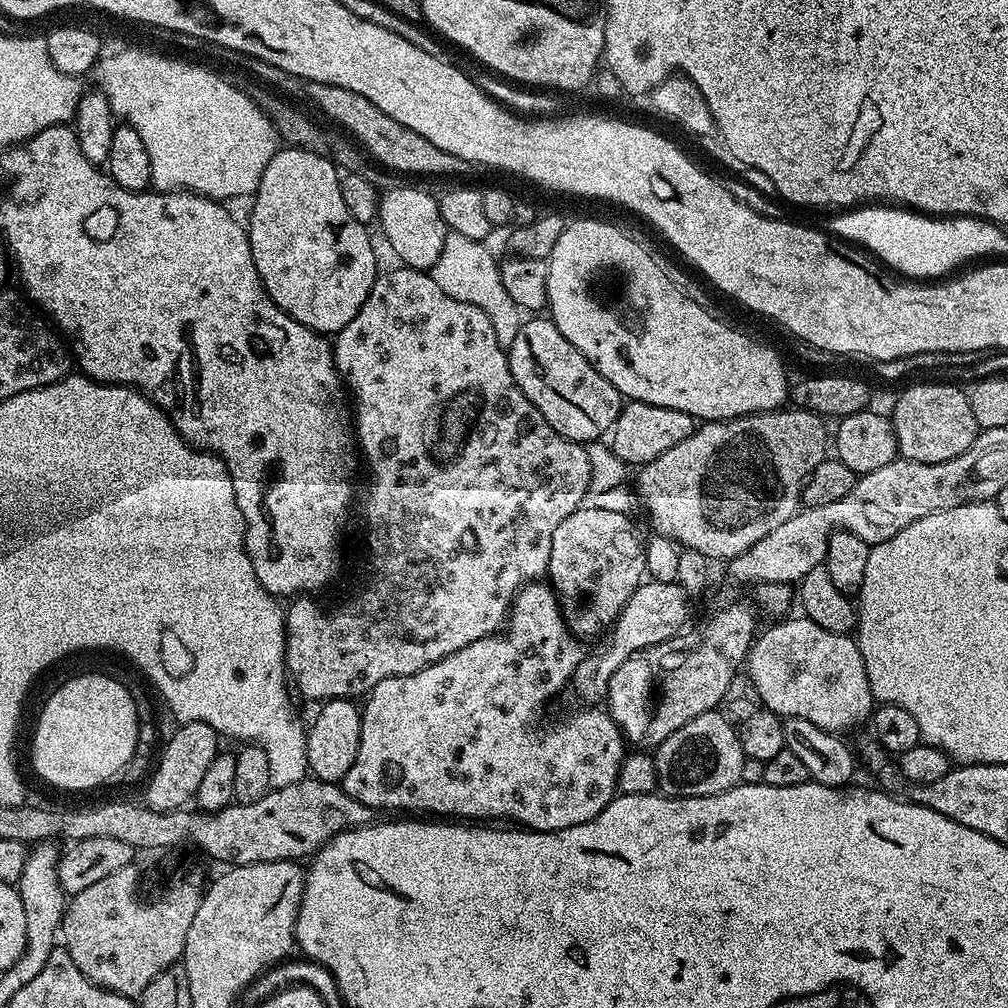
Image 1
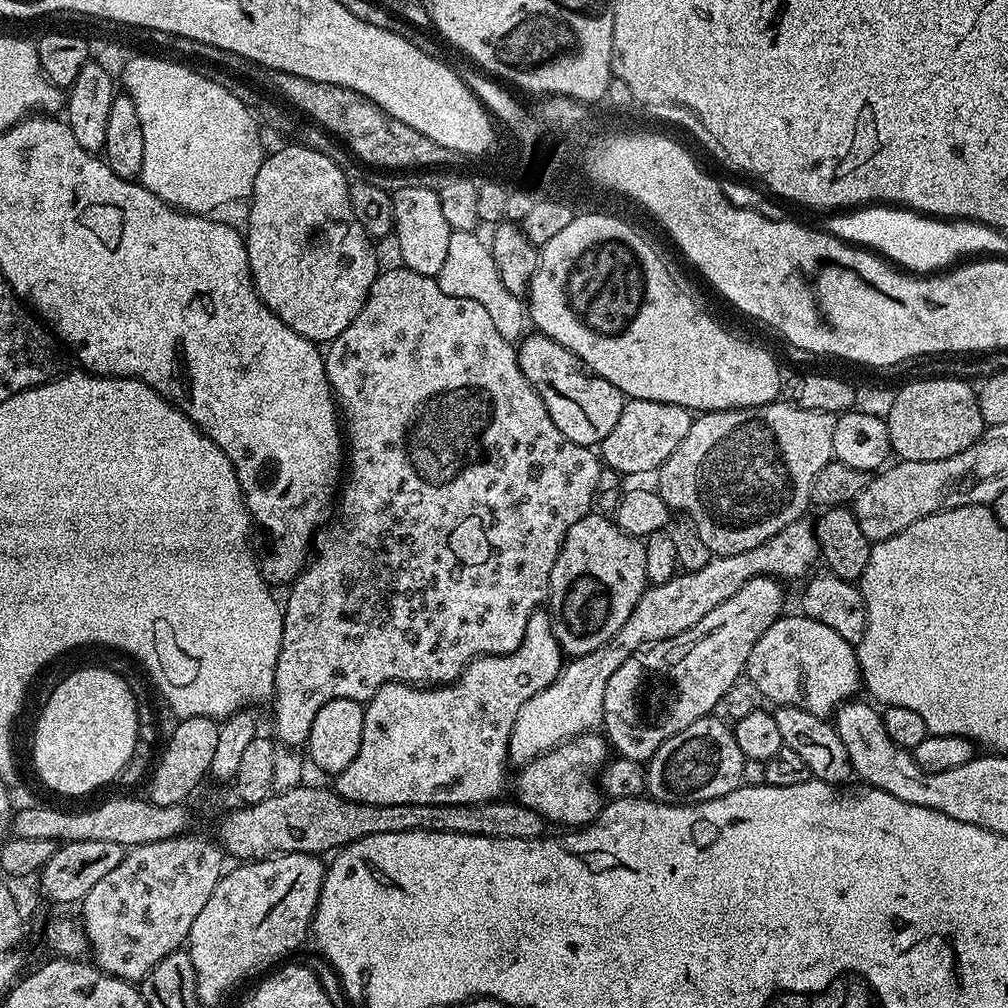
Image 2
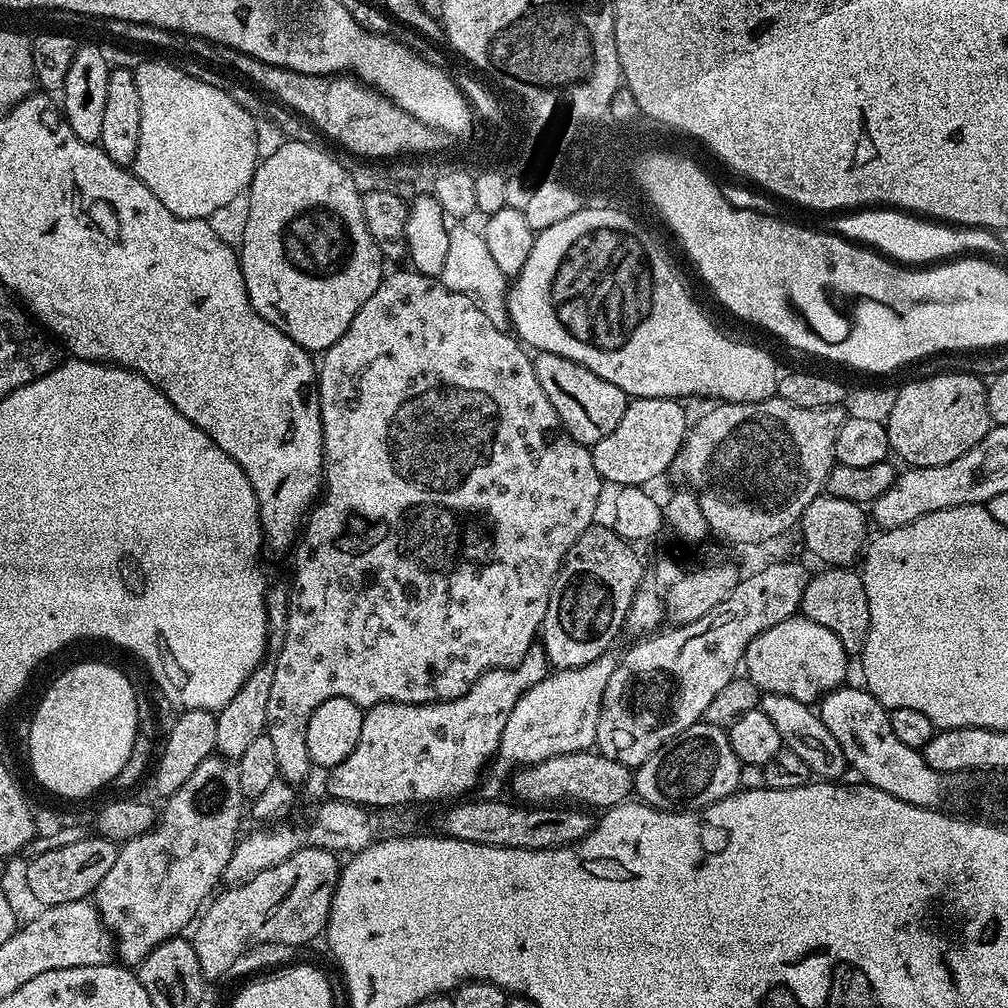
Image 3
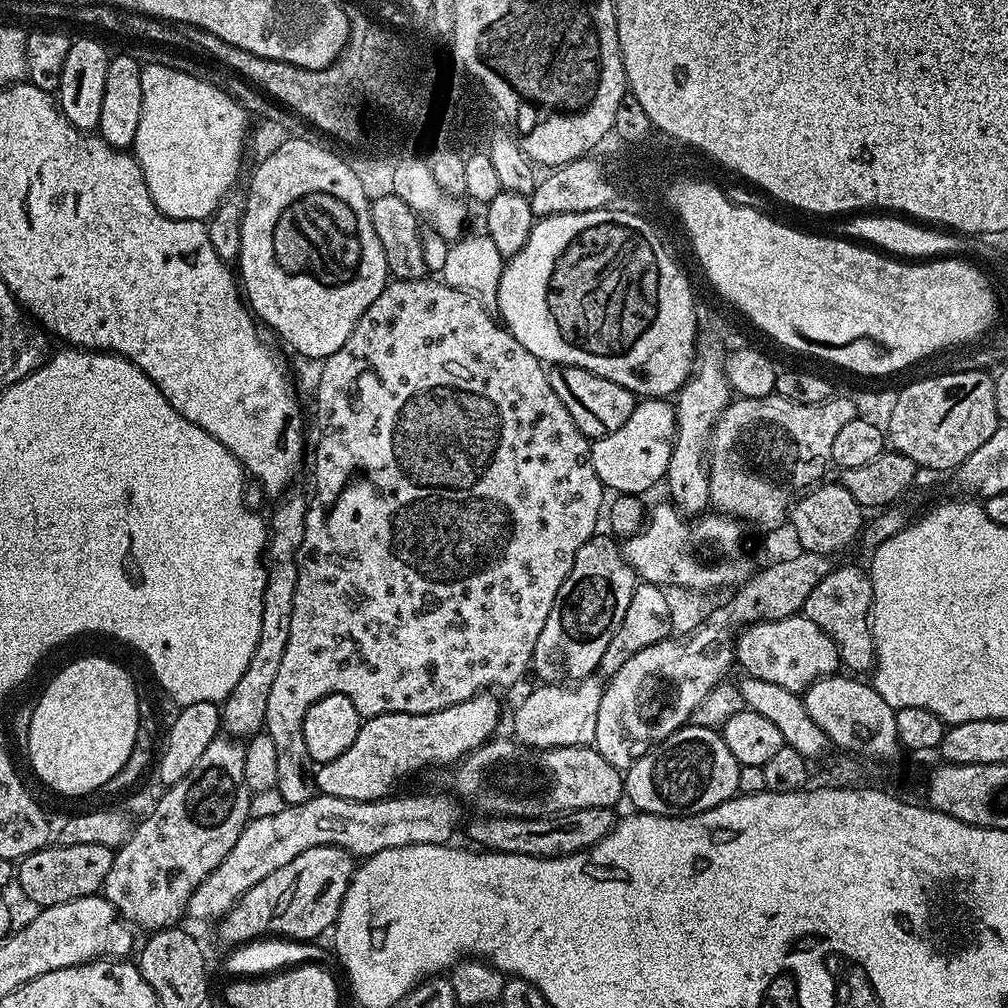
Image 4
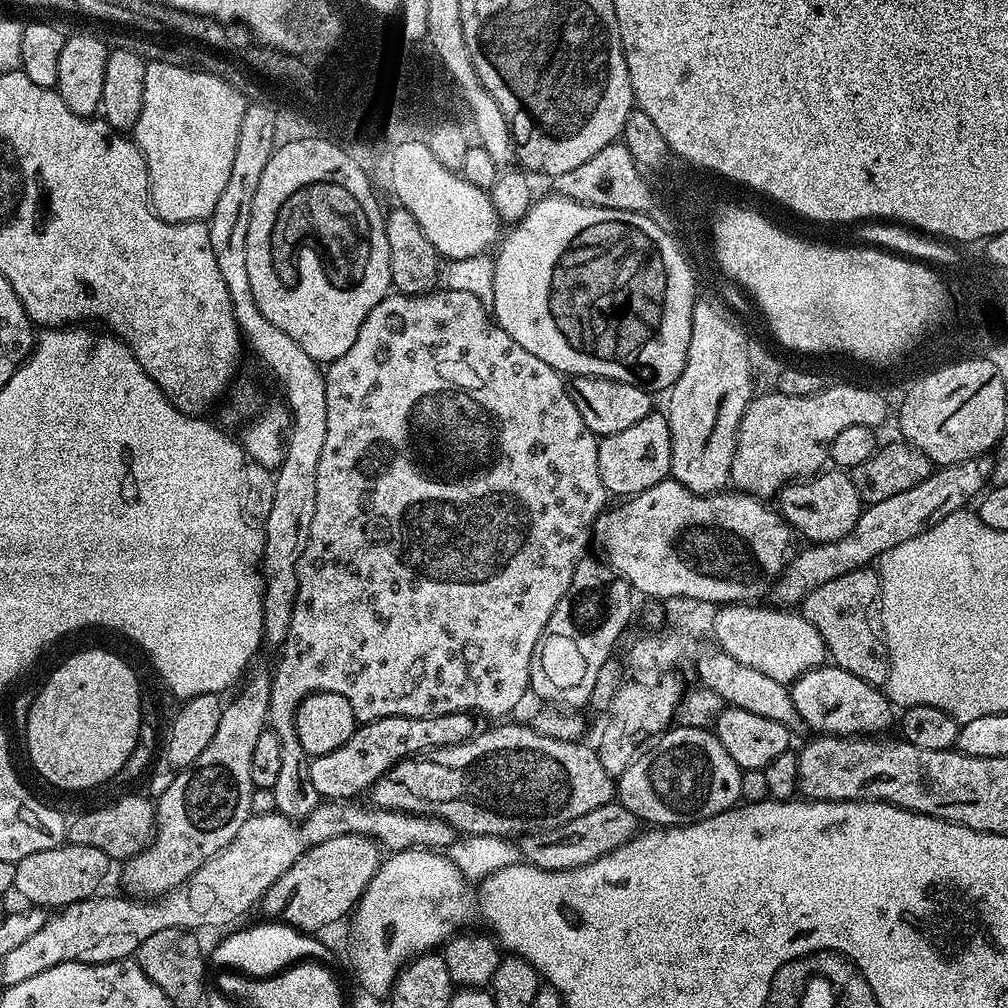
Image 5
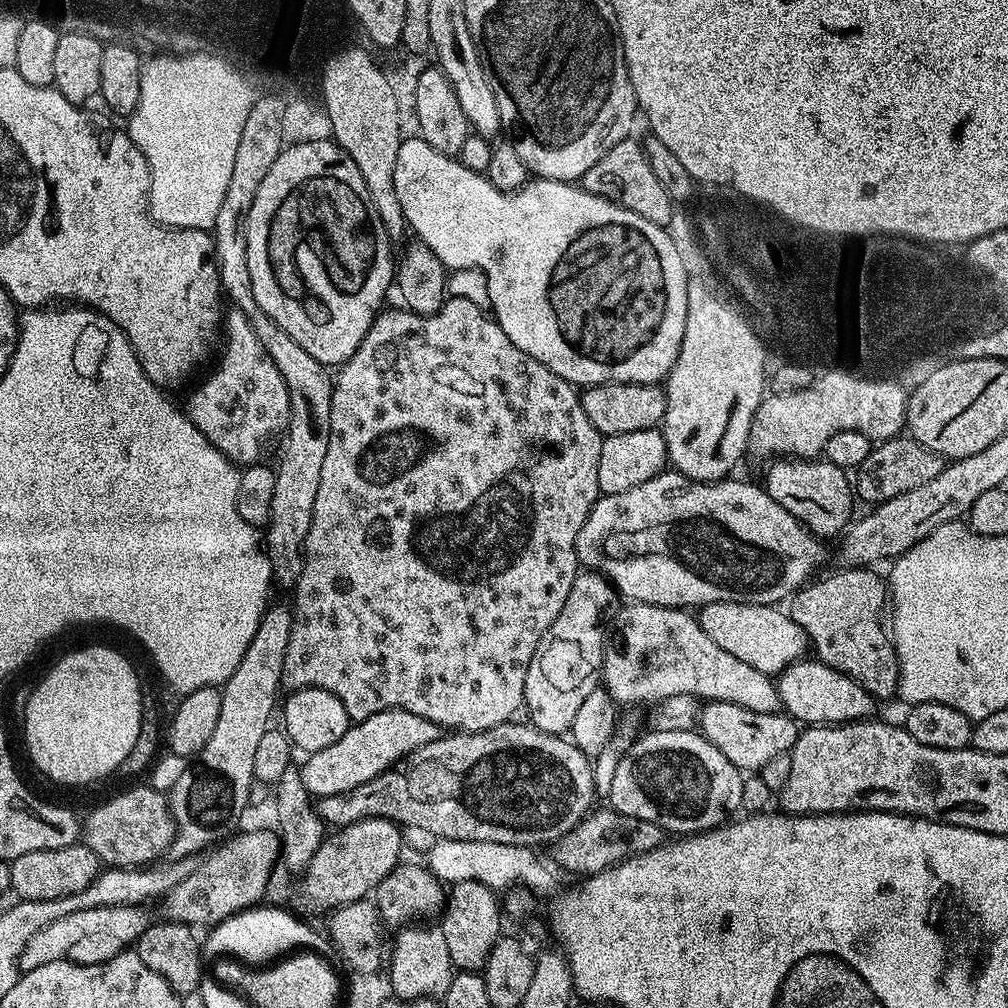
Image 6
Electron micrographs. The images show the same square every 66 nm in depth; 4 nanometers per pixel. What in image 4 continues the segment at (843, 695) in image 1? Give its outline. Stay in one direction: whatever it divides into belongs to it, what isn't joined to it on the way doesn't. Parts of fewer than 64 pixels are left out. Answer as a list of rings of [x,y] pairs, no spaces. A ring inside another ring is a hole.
[[[803,614],[787,616],[781,620],[758,620],[755,624],[747,625],[735,637],[734,660],[737,665],[741,664],[745,668],[743,671],[747,675],[762,678],[762,682],[774,682],[777,686],[801,694],[811,684],[818,682],[824,676],[833,675],[841,667],[838,646],[834,646],[830,634],[823,632],[818,625],[807,620]]]

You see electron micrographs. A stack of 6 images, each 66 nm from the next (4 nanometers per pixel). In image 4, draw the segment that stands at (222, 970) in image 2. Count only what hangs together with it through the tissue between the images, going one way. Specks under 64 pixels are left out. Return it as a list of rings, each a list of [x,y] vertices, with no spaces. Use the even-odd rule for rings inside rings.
[[[314,846],[310,850],[302,850],[298,858],[286,862],[274,874],[266,874],[258,886],[250,886],[246,894],[232,907],[226,915],[221,916],[215,925],[216,936],[227,946],[237,946],[257,940],[260,937],[287,937],[296,941],[315,941],[333,927],[338,918],[338,910],[342,906],[342,898],[346,898],[346,890],[352,881],[354,857],[352,853],[338,846]]]

